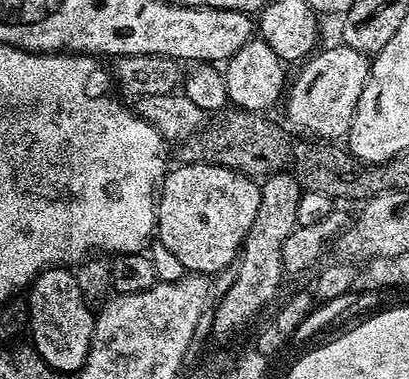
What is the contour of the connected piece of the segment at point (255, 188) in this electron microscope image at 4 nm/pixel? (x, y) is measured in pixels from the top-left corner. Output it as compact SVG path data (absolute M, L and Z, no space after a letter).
M178 163L175 170L166 171L160 185L159 195L156 197L157 202L157 222L155 225L156 239L173 255L177 255L179 261L185 267L186 273L189 274L212 274L211 272L221 272L225 267L232 265L238 259L241 245L245 242L247 230L251 230L251 222L255 222L255 214L259 214L259 206L261 205L261 189L258 181L252 176L244 176L230 168L223 166L215 166L214 164L183 164Z

